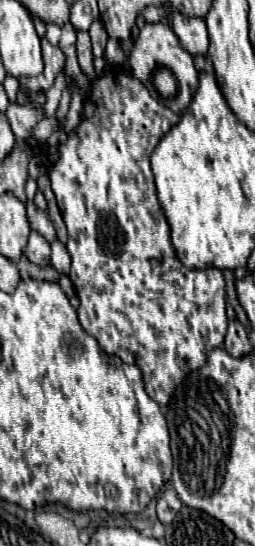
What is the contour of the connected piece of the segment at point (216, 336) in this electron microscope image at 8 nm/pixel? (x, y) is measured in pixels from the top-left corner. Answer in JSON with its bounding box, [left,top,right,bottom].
[48,70,228,408]

